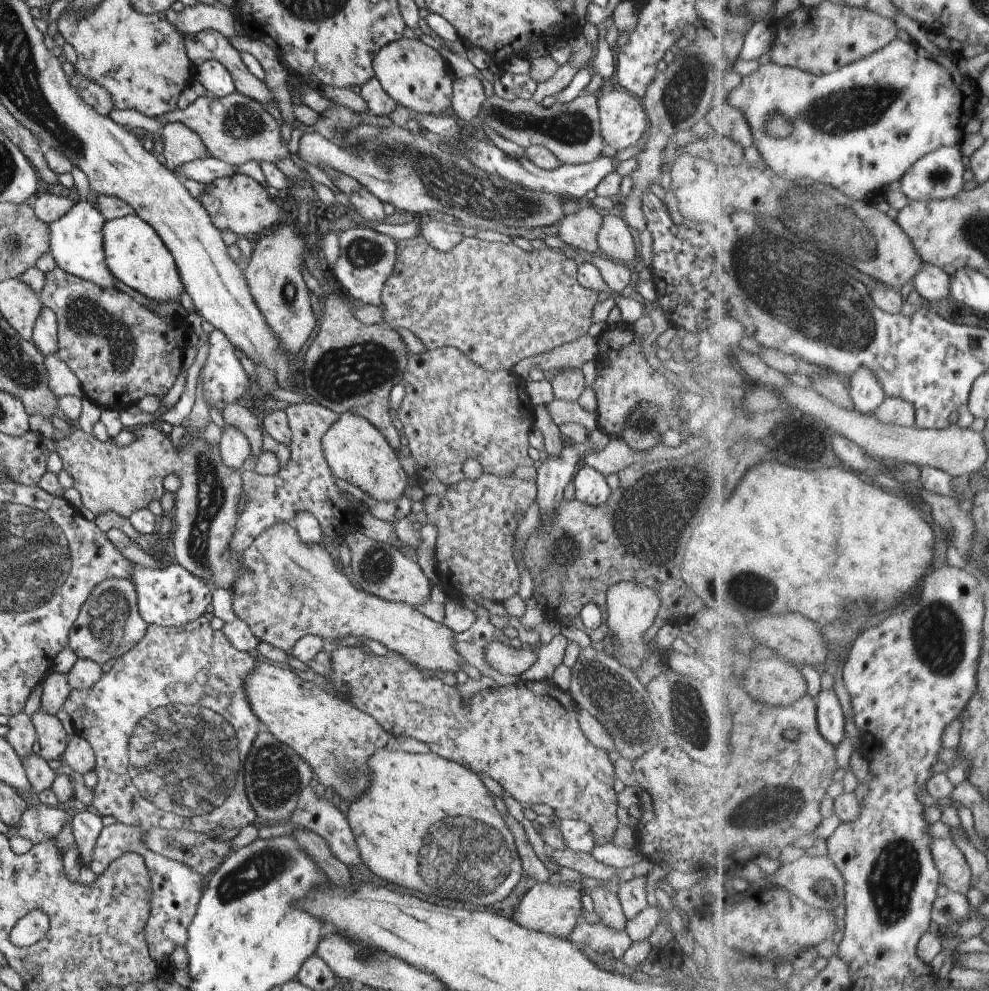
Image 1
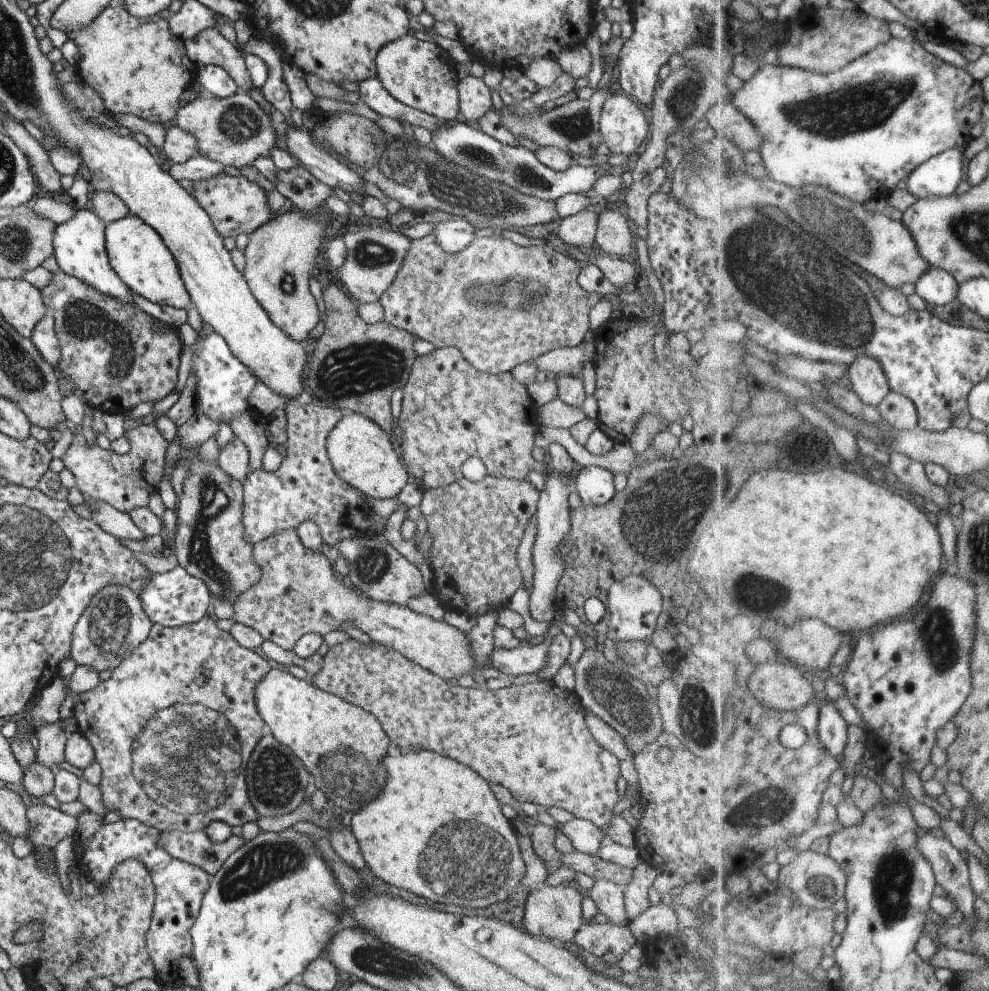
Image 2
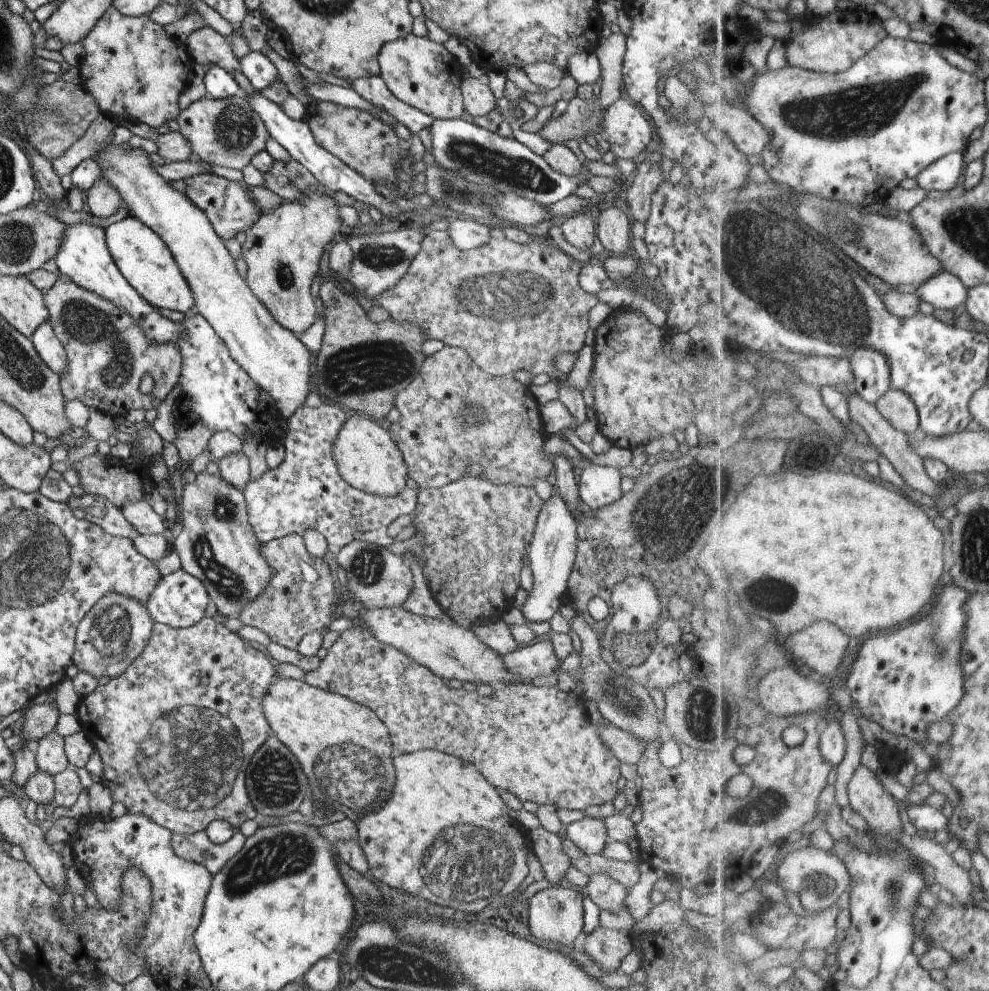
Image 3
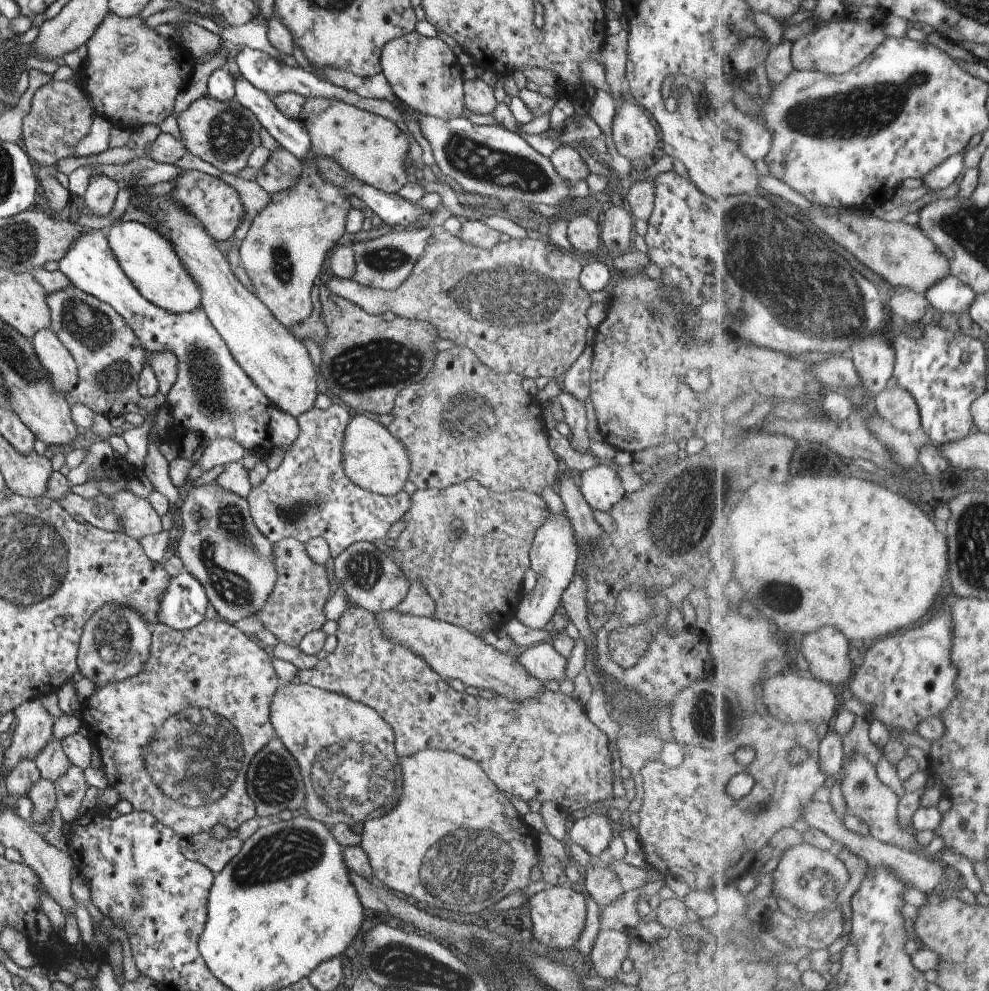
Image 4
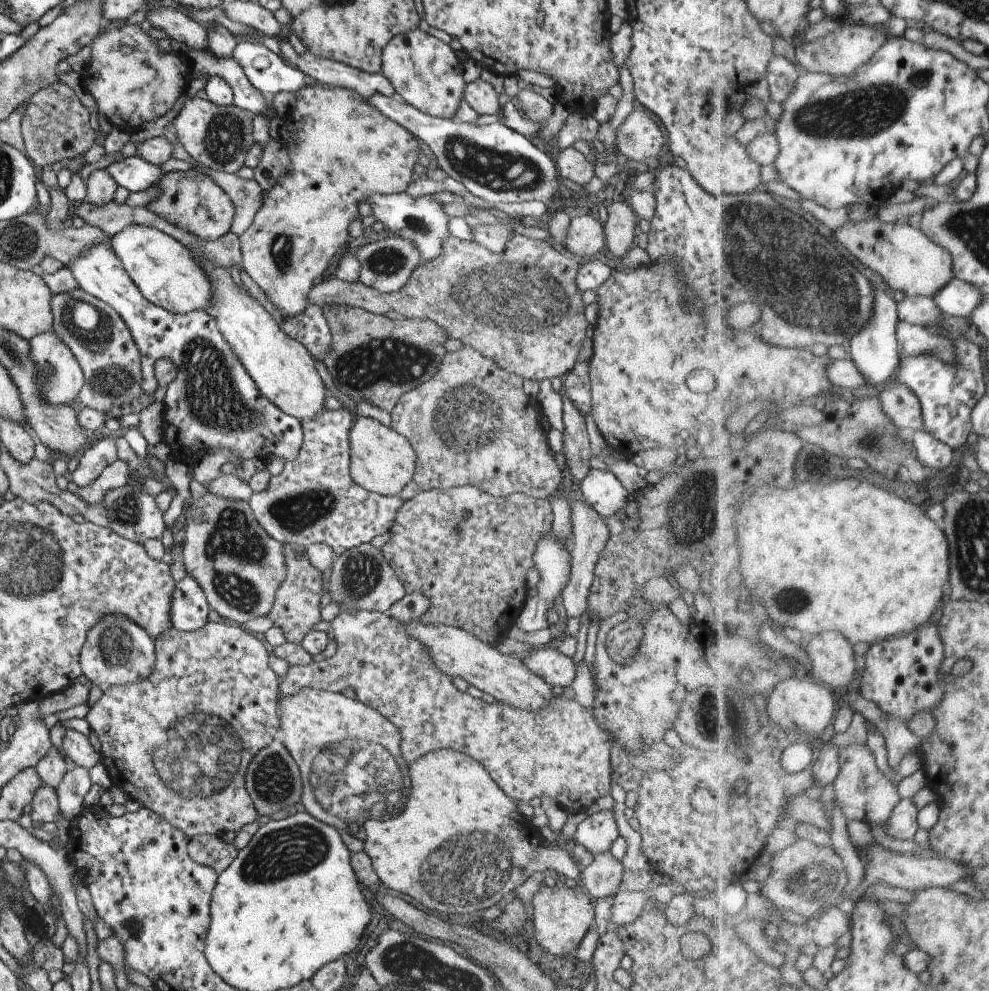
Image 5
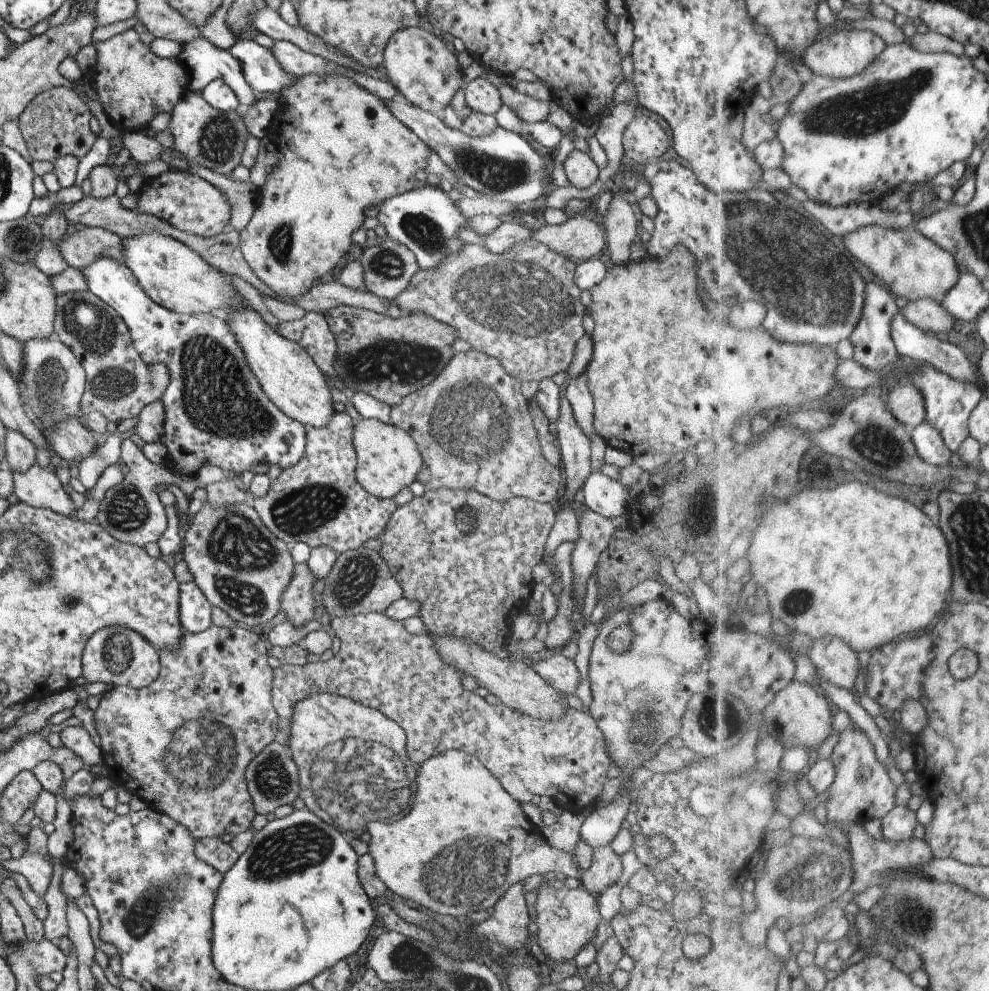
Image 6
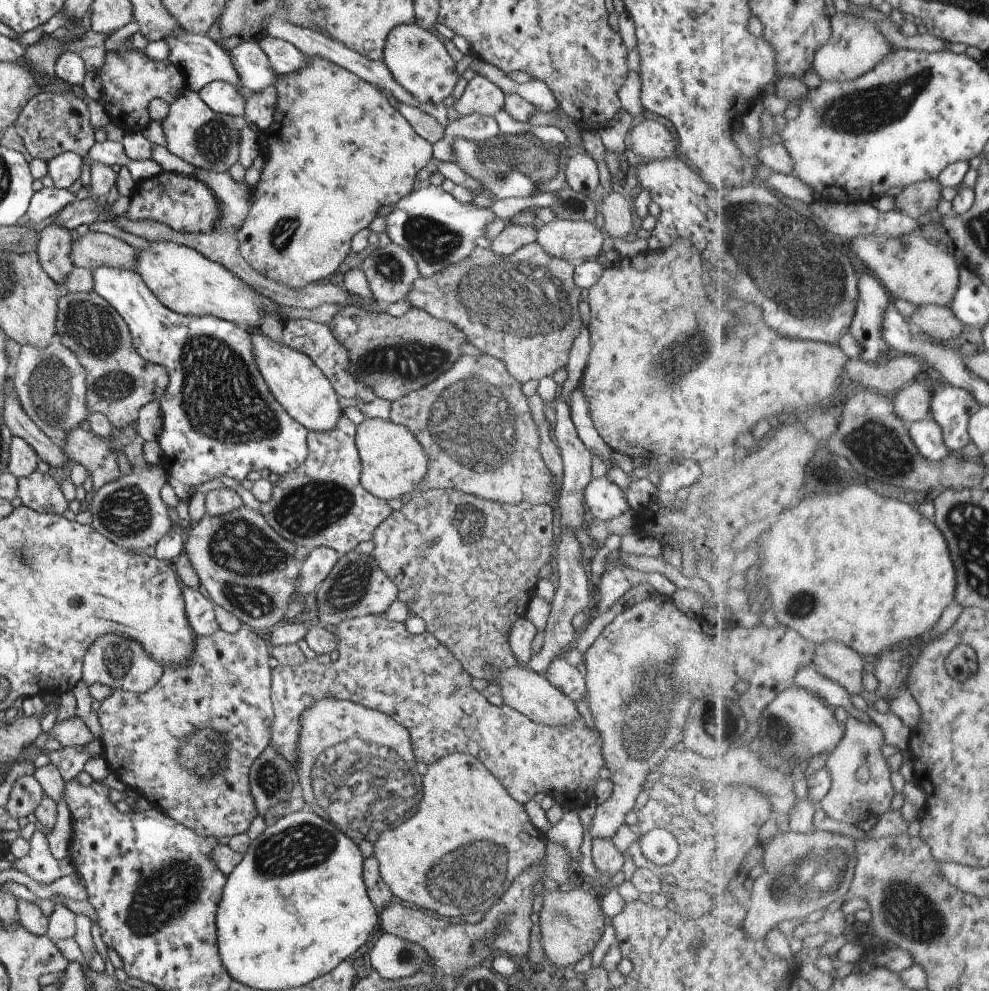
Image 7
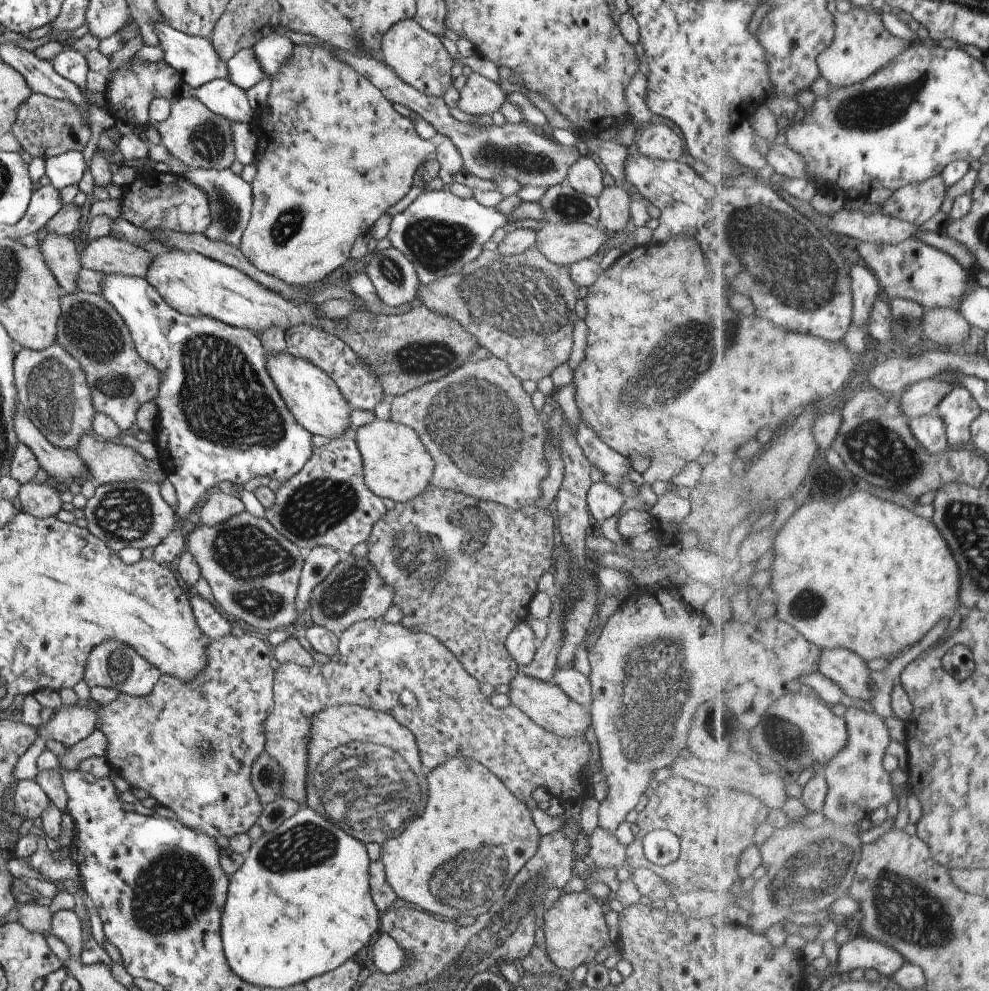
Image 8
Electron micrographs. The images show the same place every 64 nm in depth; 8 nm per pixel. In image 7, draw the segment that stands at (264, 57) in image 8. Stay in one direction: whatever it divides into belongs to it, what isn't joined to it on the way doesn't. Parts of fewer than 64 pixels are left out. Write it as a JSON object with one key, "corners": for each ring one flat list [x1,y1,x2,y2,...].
{"corners":[[265,35,256,43,265,52,275,76,291,74,291,72,297,72,297,70,307,66,309,55,299,52,298,48,285,42,285,40]]}

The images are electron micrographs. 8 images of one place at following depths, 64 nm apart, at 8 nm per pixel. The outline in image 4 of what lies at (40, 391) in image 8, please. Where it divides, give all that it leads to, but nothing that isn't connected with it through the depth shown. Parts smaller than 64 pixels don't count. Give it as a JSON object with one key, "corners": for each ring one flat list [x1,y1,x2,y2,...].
{"corners":[[50,328,38,330,30,339,41,368,47,372,53,392,64,397,77,384,75,360]]}

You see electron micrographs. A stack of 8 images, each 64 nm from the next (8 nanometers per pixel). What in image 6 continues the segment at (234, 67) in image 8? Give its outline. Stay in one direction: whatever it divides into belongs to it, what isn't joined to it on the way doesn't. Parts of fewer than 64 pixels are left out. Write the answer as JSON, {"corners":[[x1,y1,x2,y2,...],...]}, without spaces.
{"corners":[[238,40,228,51,239,64,245,82,260,96,278,94,297,80,277,64,268,48,257,45,255,41]]}

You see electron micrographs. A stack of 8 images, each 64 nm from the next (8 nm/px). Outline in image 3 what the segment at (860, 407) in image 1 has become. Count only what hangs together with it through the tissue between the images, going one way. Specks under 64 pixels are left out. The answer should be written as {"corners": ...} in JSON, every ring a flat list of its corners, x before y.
{"corners":[[867,346,857,347,850,364,855,391,872,405,893,386,891,366,883,352]]}

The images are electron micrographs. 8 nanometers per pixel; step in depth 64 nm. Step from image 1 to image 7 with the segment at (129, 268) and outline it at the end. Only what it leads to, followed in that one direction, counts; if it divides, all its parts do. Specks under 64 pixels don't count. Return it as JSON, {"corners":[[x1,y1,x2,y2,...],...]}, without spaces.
{"corners":[[163,240,149,241,143,250,137,249,135,252,134,272,141,276,145,286,160,304,182,315,216,316,247,329,257,329,263,314,279,318,279,313,276,312,279,304,257,294,227,268,207,260,205,256,187,246,177,246]]}

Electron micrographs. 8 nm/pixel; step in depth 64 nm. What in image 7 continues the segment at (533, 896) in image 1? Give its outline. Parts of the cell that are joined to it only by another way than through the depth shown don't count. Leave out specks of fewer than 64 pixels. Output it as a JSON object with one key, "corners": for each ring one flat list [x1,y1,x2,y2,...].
{"corners":[[575,886,567,892,557,889,546,891,538,913,539,942,545,958,559,968,575,964,583,956,591,954,607,922,601,912,598,896,587,886]]}

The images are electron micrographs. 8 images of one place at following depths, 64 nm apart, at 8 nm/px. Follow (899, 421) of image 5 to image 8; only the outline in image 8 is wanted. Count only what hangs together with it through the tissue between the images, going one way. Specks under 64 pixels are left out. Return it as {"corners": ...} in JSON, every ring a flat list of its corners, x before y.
{"corners":[[950,378,923,379,901,396,901,410,909,418,937,413,943,398,953,390]]}

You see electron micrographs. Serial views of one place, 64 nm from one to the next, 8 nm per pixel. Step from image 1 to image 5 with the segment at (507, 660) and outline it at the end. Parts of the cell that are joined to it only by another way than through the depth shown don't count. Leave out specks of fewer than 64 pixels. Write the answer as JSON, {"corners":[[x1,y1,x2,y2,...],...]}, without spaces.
{"corners":[[554,645,536,647,532,650,531,656,522,660,535,676,539,676,551,688,571,686,575,678,575,664,573,660,559,653]]}

